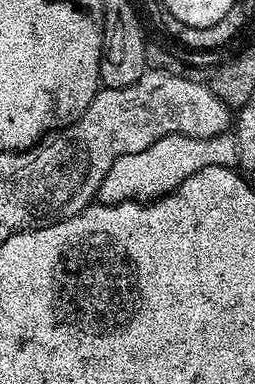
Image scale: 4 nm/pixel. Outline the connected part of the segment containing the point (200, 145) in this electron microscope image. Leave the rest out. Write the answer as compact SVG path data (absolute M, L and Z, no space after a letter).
M225 133L215 135L209 139L198 137L186 137L185 135L167 135L150 149L142 149L140 157L138 153L130 153L130 157L122 157L122 161L114 161L114 169L106 173L106 177L100 186L98 196L100 203L131 203L133 201L151 201L168 195L186 181L198 169L207 167L235 168L236 161L236 137L235 134Z

